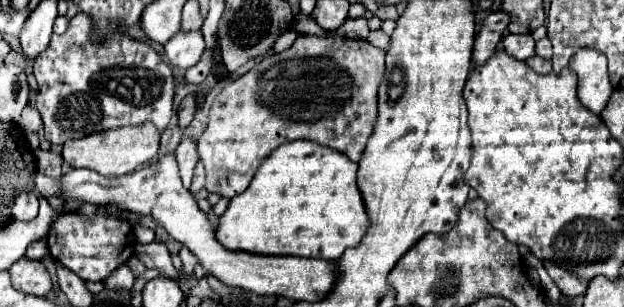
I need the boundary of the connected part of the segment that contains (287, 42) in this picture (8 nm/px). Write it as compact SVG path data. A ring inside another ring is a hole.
M289 30L287 34L283 34L277 42L275 42L275 46L273 46L273 52L283 52L283 50L287 50L291 44L293 44L293 40L297 38L297 32L295 30Z

